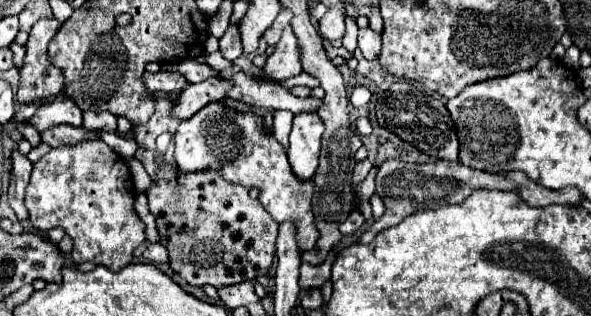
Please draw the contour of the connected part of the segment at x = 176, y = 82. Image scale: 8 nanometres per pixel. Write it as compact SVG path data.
M146 71L142 75L142 81L144 87L148 87L148 91L164 91L164 93L182 91L188 85L186 77L180 71L158 71L158 73Z

